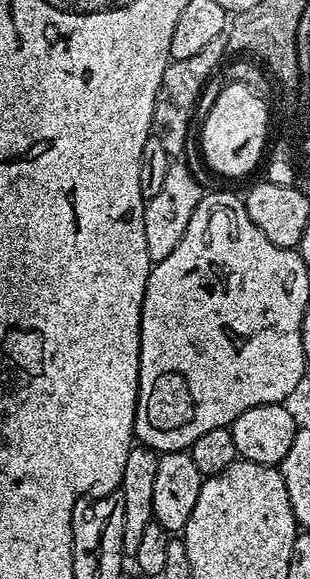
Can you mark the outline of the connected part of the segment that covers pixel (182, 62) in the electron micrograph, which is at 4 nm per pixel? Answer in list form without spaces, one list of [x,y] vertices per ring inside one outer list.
[[[221,34],[209,45],[204,45],[202,49],[193,57],[184,59],[171,59],[168,62],[165,73],[161,77],[161,85],[157,89],[157,101],[153,105],[153,121],[151,129],[161,141],[161,149],[169,157],[179,157],[187,147],[187,134],[191,131],[191,118],[195,115],[195,106],[199,103],[199,98],[203,95],[203,90],[207,87],[207,82],[211,79],[211,74],[219,67],[223,55],[228,54],[227,36]]]

